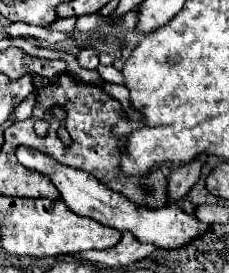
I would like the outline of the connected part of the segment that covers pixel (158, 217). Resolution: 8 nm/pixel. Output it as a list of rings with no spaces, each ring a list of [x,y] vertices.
[[[27,145],[17,147],[17,159],[19,159],[21,165],[25,165],[29,169],[35,169],[39,173],[49,175],[51,181],[55,183],[55,187],[59,189],[65,205],[71,211],[75,211],[77,215],[91,217],[91,219],[95,219],[95,221],[99,221],[103,225],[115,227],[119,231],[127,229],[127,231],[131,231],[143,243],[155,243],[155,245],[159,245],[163,249],[175,249],[175,247],[187,245],[191,239],[195,239],[197,235],[201,235],[201,233],[205,233],[209,229],[205,223],[197,221],[193,215],[183,213],[177,205],[165,205],[161,209],[139,207],[135,203],[131,203],[129,199],[125,199],[121,193],[111,191],[105,185],[101,185],[93,175],[87,175],[85,171],[61,165],[61,163],[53,161],[51,157],[43,155],[43,153],[27,147]]]

